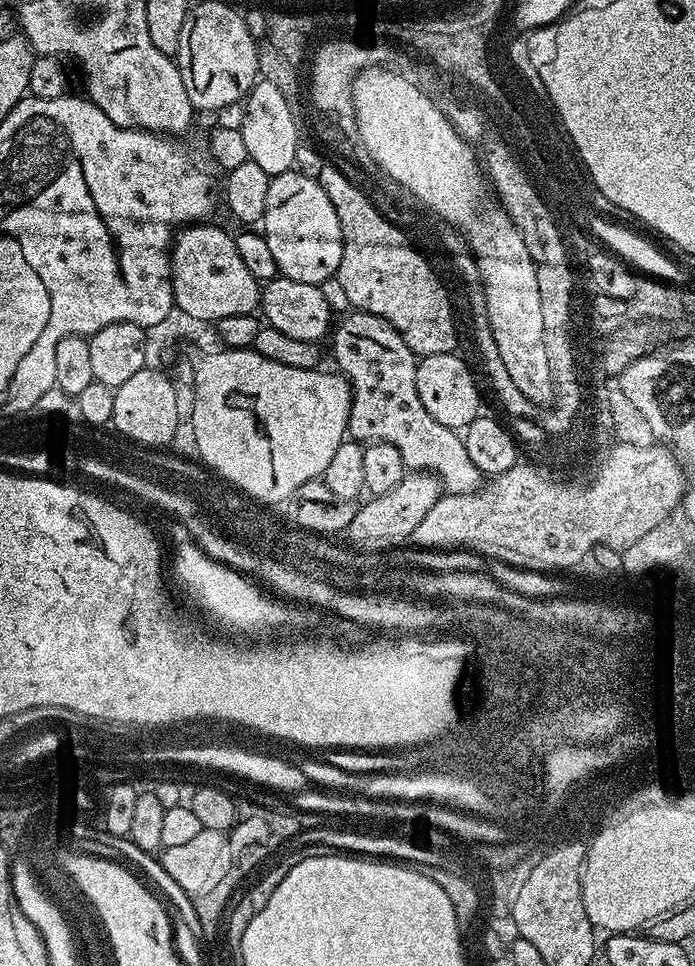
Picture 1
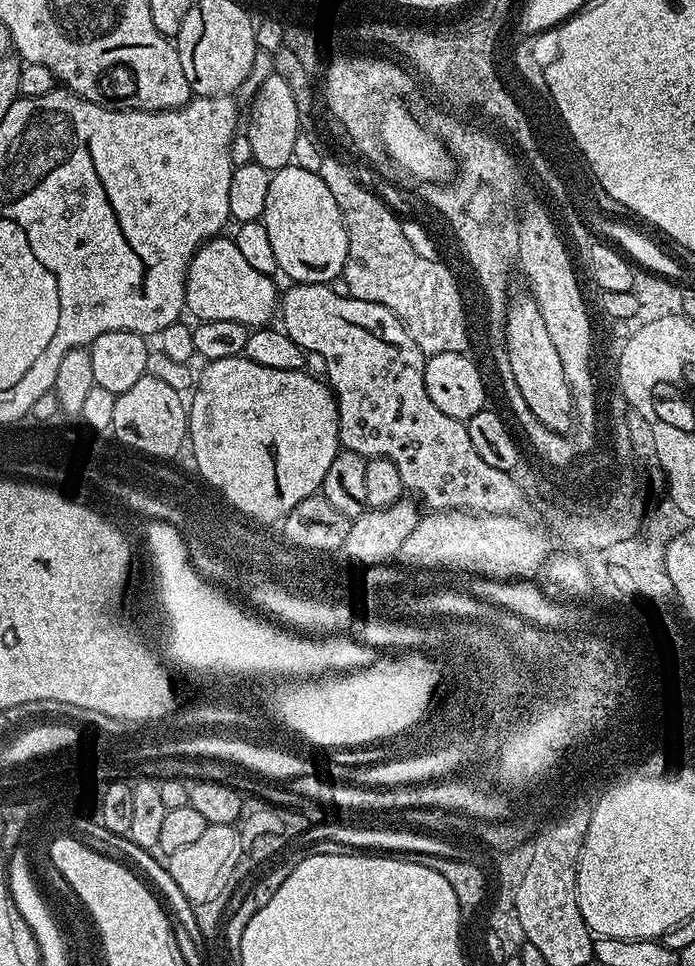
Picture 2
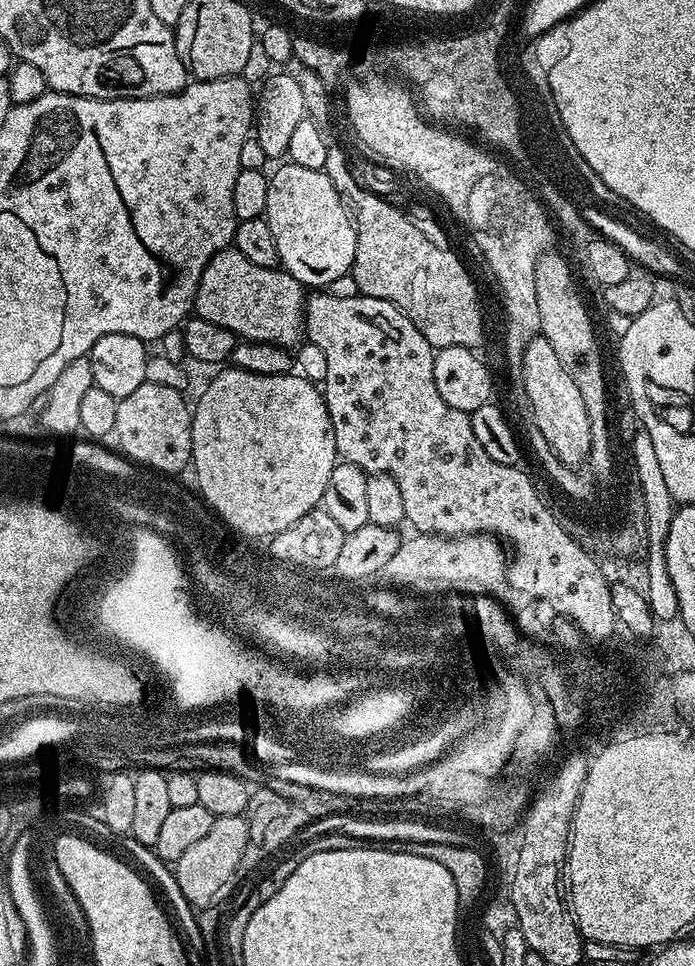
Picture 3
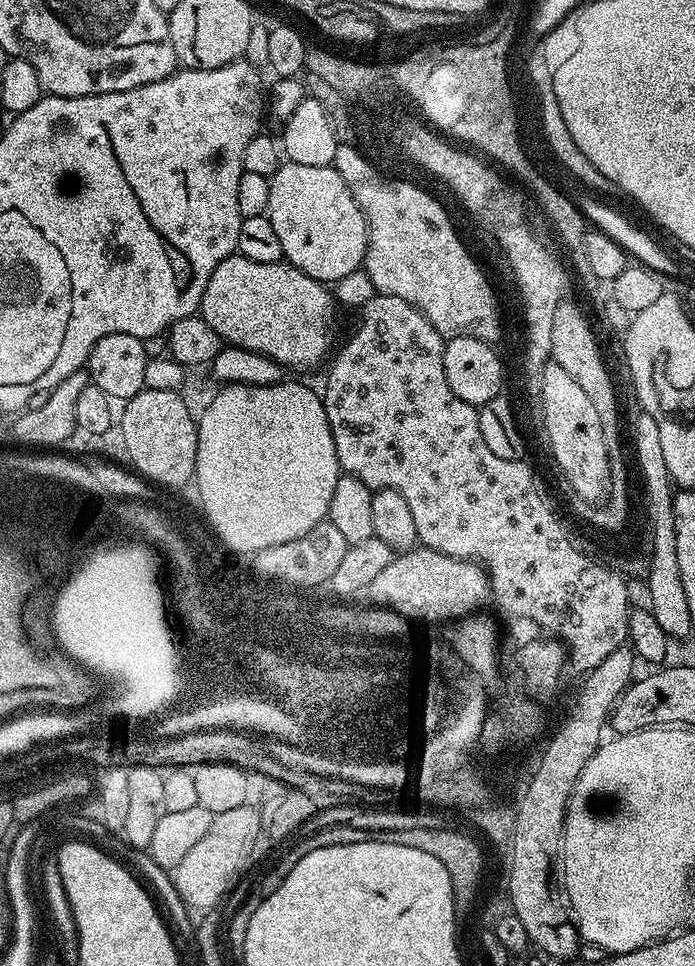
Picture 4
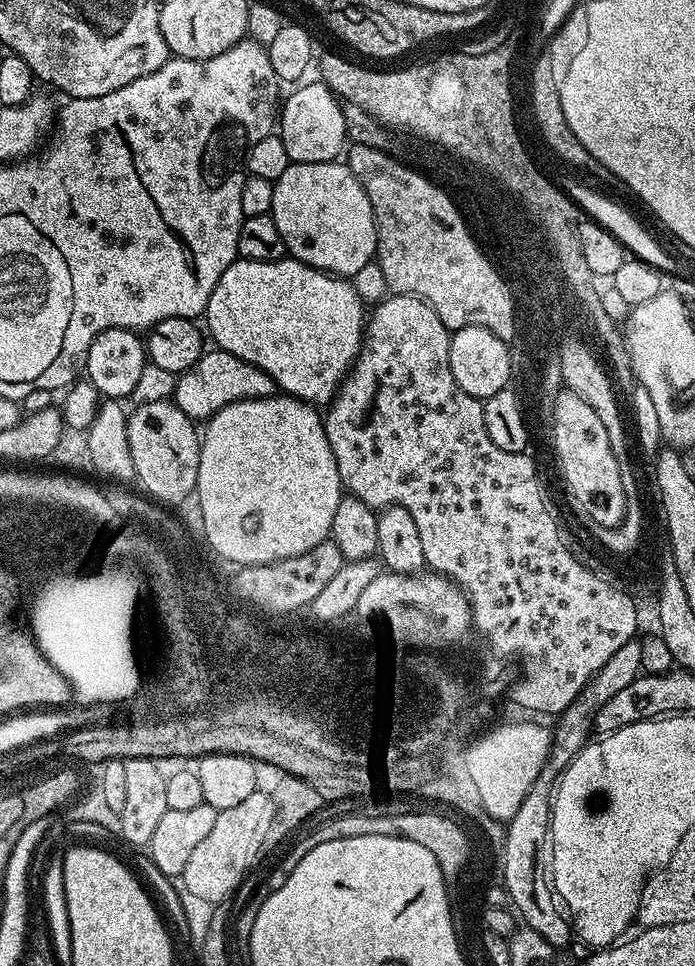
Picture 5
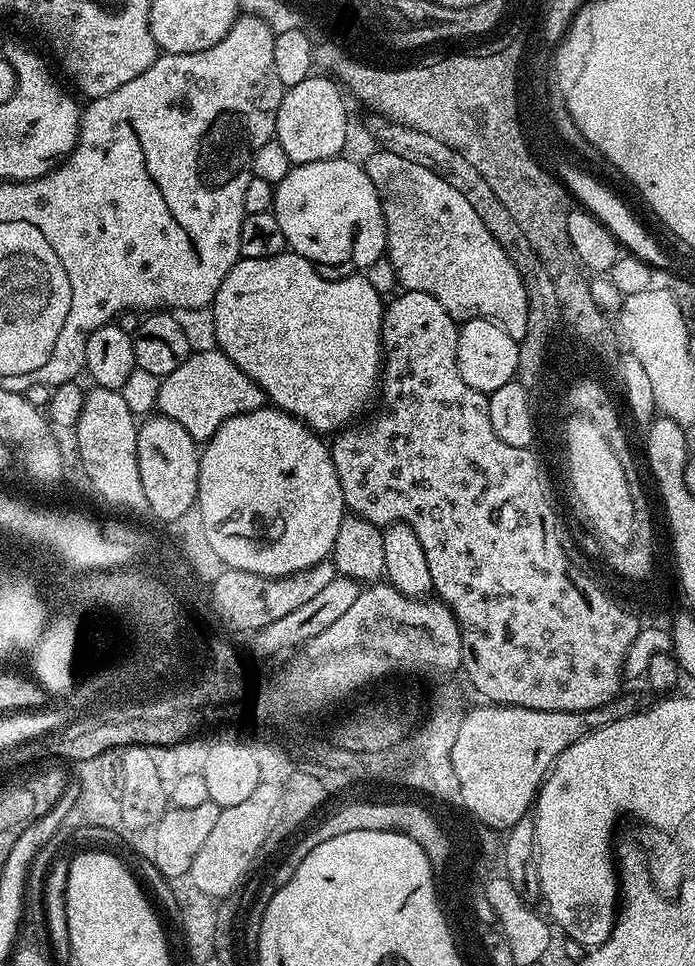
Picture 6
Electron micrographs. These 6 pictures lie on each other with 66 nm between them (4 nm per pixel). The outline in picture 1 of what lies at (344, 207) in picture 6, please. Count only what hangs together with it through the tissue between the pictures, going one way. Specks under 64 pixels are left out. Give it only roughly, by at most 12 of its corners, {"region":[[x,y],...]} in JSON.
{"region":[[271,177],[262,231],[279,275],[321,286],[342,226],[317,177]]}

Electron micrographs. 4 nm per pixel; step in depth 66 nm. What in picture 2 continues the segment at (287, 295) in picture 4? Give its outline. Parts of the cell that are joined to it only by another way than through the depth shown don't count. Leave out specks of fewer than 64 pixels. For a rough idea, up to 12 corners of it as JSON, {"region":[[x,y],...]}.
{"region":[[235,239],[206,240],[188,264],[184,307],[250,330],[278,312],[276,280]]}

